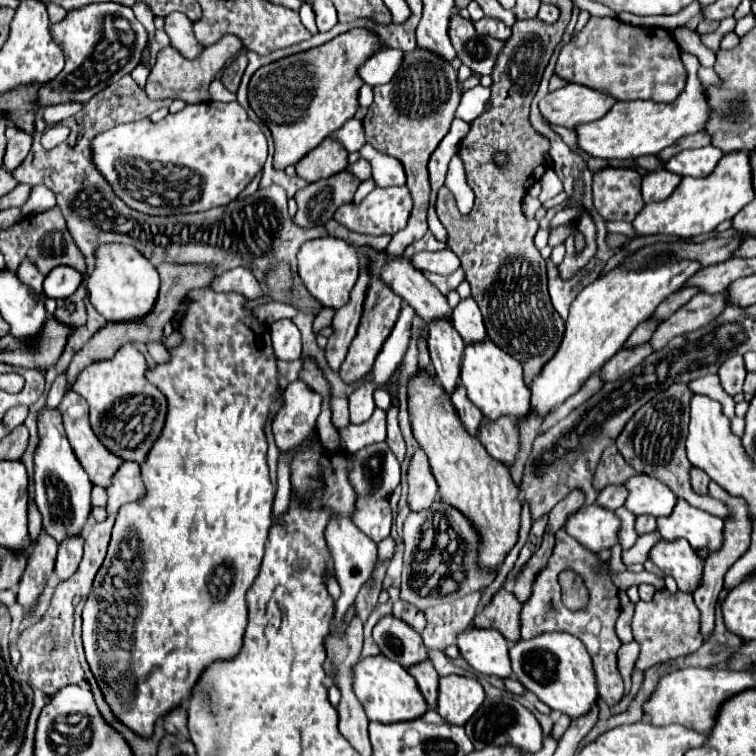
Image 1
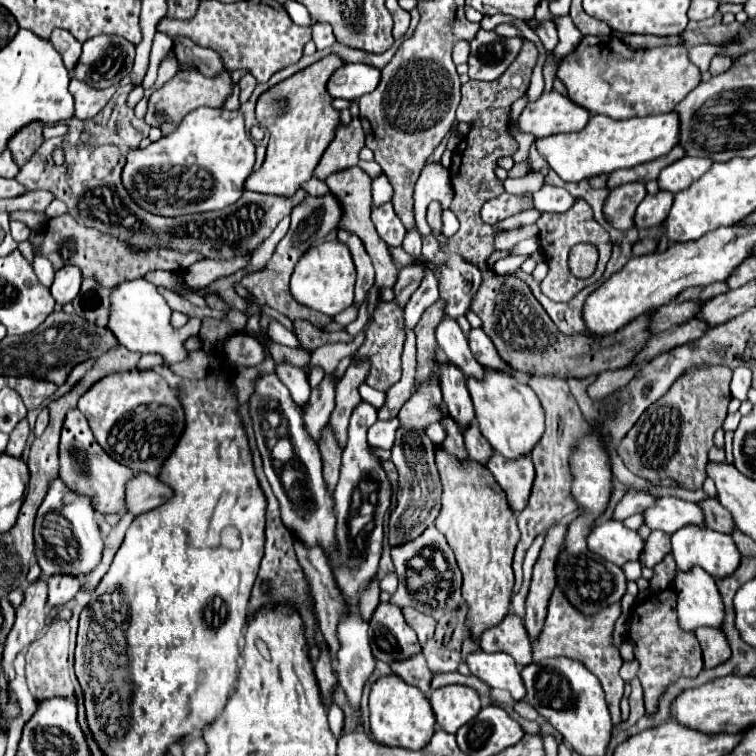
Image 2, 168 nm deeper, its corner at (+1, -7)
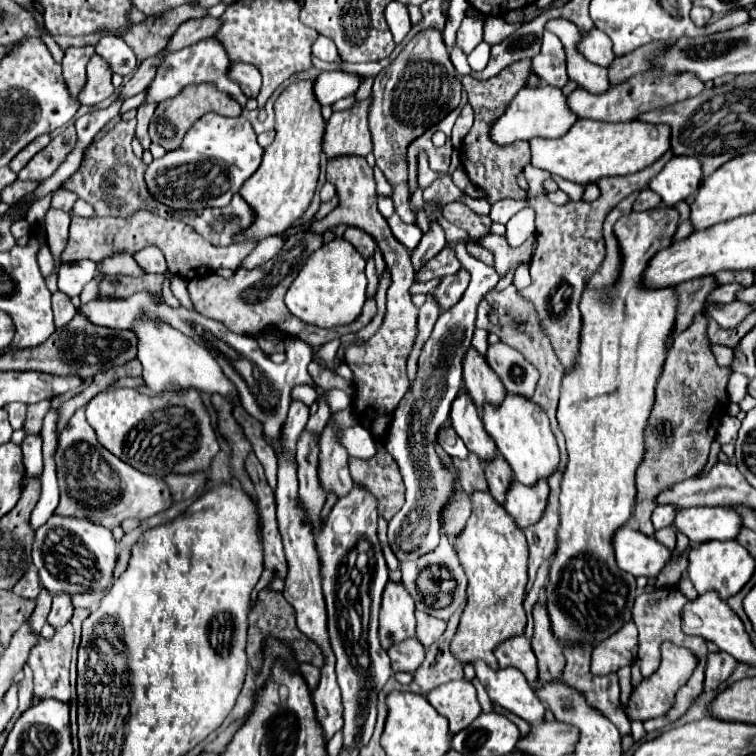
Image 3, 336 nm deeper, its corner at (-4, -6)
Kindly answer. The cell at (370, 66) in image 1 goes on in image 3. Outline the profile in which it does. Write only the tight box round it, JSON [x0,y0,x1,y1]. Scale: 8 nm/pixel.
[314,71,360,105]

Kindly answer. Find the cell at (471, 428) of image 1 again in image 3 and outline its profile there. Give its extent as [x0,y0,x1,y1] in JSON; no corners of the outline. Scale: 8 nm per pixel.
[484,455,514,503]

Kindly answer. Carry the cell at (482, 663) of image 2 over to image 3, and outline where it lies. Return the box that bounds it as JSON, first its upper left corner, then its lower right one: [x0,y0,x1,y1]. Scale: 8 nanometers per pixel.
[474,661,544,725]

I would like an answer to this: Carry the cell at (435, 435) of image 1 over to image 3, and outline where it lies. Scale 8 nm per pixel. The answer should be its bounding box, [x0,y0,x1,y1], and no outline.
[450,493,528,669]

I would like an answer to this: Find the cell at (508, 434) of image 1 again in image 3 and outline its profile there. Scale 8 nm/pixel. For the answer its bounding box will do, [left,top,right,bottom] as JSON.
[504,481,550,529]

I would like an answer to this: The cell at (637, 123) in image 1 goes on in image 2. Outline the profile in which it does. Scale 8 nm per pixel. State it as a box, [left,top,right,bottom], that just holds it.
[537,112,679,182]

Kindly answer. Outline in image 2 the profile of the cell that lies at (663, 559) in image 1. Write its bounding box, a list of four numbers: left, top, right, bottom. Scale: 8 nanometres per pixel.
[675,568,723,630]

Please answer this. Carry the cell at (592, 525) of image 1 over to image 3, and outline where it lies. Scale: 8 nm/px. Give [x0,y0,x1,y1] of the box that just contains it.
[612,527,672,577]

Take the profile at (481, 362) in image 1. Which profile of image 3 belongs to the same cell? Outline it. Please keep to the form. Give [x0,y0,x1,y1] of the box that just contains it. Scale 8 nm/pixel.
[482,395,560,487]

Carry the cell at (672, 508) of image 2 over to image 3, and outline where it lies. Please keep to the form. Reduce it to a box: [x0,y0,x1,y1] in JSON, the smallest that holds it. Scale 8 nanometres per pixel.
[674,507,742,545]

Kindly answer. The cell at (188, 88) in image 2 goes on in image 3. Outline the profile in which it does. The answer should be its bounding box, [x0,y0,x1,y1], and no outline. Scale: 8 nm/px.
[150,85,242,151]

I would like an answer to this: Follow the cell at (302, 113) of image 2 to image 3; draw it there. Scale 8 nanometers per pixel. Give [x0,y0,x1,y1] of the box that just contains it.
[236,81,326,241]

